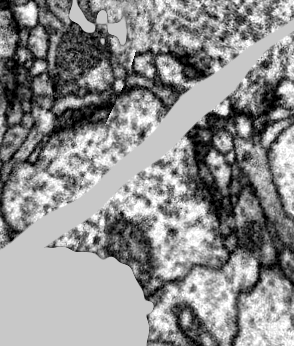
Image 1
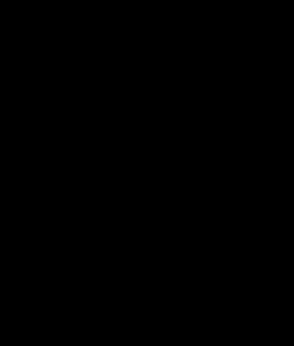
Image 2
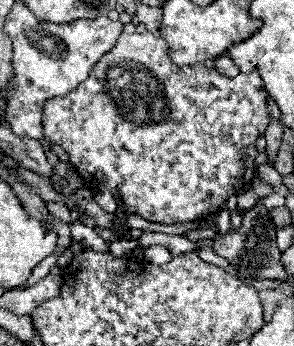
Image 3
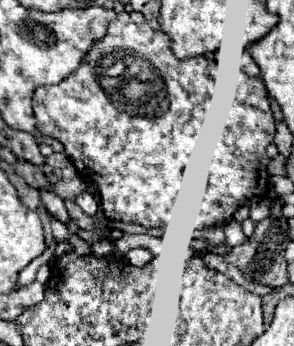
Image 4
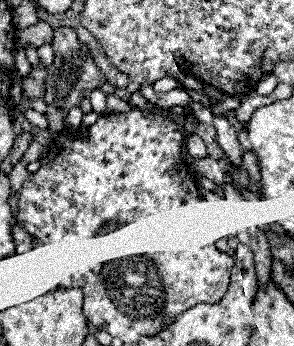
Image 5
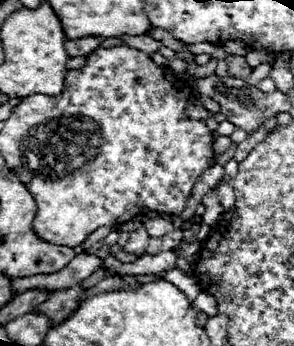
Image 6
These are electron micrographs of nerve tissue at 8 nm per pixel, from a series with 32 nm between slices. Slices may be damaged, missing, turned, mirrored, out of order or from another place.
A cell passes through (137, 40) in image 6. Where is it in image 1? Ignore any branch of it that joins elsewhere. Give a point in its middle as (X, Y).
(45, 122)

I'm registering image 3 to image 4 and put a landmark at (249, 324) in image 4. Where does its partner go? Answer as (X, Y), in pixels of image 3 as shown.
(249, 316)

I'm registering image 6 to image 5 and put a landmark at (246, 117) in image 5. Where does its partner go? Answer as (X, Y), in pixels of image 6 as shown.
(174, 281)

